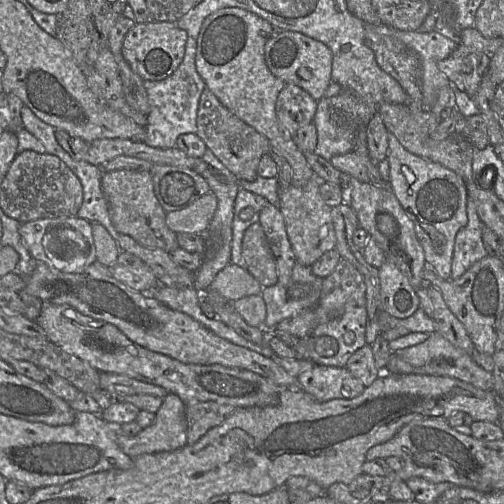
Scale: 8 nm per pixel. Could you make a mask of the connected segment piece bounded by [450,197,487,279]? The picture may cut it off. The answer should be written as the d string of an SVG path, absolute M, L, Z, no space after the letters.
M472 198L467 199L468 222L455 237L451 279L461 277L474 263L487 255L483 244L483 227Z

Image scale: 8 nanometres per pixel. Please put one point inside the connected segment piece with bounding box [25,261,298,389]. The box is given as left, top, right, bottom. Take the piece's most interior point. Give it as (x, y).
(94, 292)

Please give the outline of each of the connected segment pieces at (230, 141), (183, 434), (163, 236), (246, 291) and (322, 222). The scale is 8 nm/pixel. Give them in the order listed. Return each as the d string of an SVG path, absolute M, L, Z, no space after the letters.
M208 88L203 90L199 100L196 134L236 178L248 182L253 182L258 177L257 168L262 156L271 152L269 140L235 116Z
M167 394L155 421L141 430L136 436L129 437L118 430L117 442L120 449L131 458L142 454L170 452L187 444L186 404L174 394Z
M122 169L104 172L102 190L114 228L120 234L132 237L145 247L162 249L167 253L180 247L177 233L171 231L166 224L166 212L155 195L150 171Z
M229 263L214 277L210 290L229 302L245 296L261 294L263 286L247 269Z
M314 177L304 186L280 187L279 205L296 262L312 266L324 253L335 248L336 236L331 216L331 207L321 198L321 181Z

